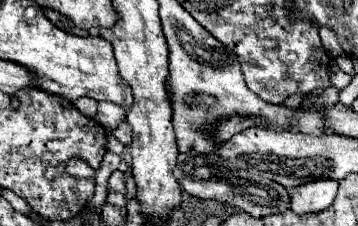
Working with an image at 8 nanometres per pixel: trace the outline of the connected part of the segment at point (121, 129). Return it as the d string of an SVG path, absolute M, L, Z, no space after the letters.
M126 118L120 122L120 126L112 128L110 134L112 134L116 140L120 140L124 146L128 146L128 144L132 142L132 128L130 128L130 124L126 122Z

